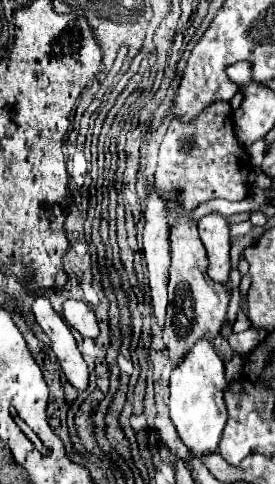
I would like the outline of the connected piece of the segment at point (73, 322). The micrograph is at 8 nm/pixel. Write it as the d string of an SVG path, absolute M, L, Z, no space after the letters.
M66 299L62 309L64 309L64 319L68 321L68 325L74 327L82 337L90 337L90 339L98 337L98 321L86 301Z

